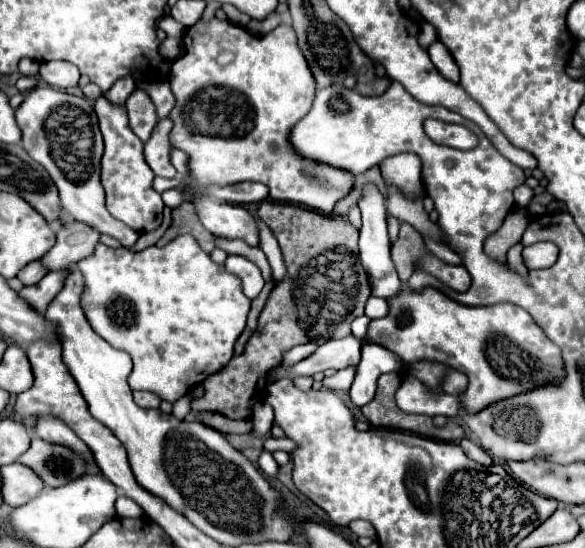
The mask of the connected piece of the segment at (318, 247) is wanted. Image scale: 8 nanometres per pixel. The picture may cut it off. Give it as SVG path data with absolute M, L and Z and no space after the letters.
M263 201L257 207L257 217L273 231L283 257L287 265L287 275L281 283L277 283L267 299L265 309L259 317L259 327L251 335L251 339L245 345L245 351L229 361L227 367L221 371L209 375L201 385L205 387L203 397L193 401L195 411L215 411L229 419L251 419L253 405L267 395L267 383L265 373L269 373L273 367L277 367L283 359L283 355L301 343L315 343L323 345L325 341L341 339L347 333L351 333L351 321L359 315L363 315L363 307L369 299L369 281L367 275L357 259L357 229L343 217L323 217L321 213L309 211L299 205L287 205L287 203L275 203L275 201Z

